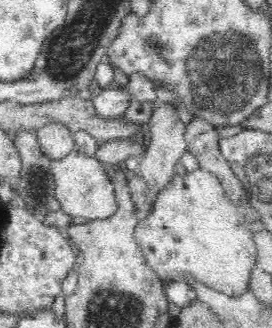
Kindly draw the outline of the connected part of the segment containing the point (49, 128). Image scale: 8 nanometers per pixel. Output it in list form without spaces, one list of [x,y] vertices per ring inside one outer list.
[[[49,121],[36,130],[41,149],[50,159],[65,157],[74,147],[74,134],[64,124],[58,121]]]

